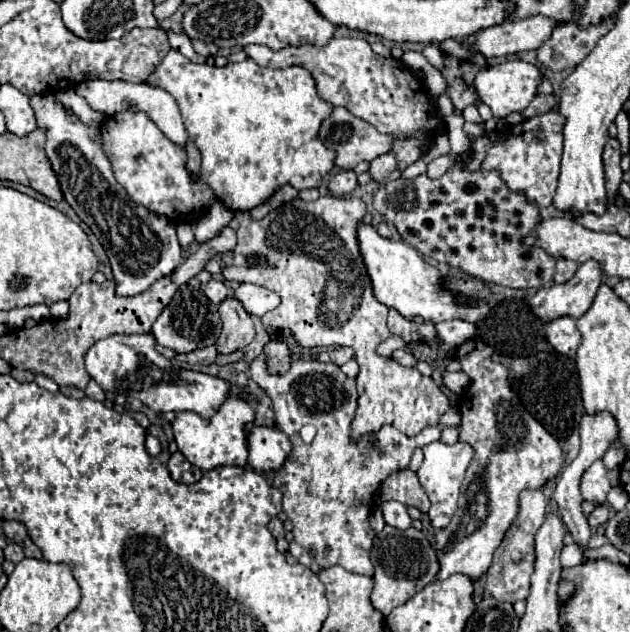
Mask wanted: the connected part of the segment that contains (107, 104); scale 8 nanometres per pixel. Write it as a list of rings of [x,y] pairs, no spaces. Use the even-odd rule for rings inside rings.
[[[95,79],[95,81],[85,81],[81,85],[77,85],[75,89],[81,97],[87,99],[87,103],[95,109],[95,111],[101,111],[105,115],[115,115],[117,111],[143,111],[149,115],[149,119],[165,133],[165,137],[173,143],[177,143],[181,149],[185,149],[187,145],[187,131],[183,127],[183,119],[181,119],[181,113],[179,113],[179,107],[177,107],[177,101],[167,93],[167,91],[161,91],[161,87],[153,87],[153,85],[147,85],[147,83],[127,83],[127,81],[101,81],[101,79]]]

